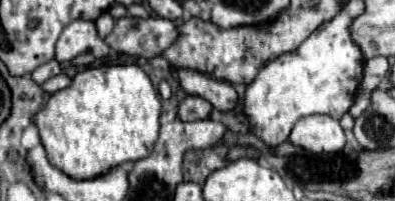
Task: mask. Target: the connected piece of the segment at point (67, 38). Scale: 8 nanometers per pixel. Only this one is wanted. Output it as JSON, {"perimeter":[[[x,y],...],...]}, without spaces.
{"perimeter":[[[77,19],[69,23],[57,41],[57,61],[69,61],[77,57],[79,53],[91,53],[97,59],[103,59],[109,55],[109,45],[105,43],[103,37],[99,37],[97,27],[93,21]]]}

